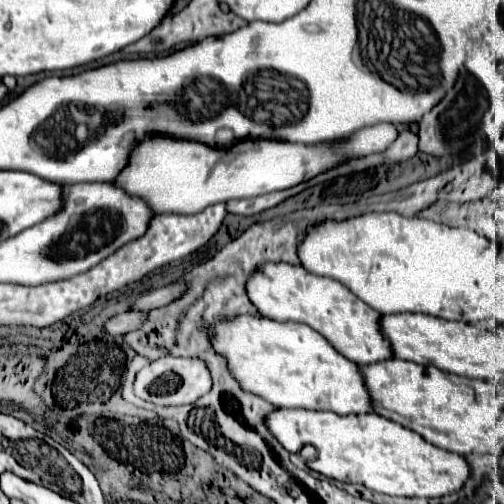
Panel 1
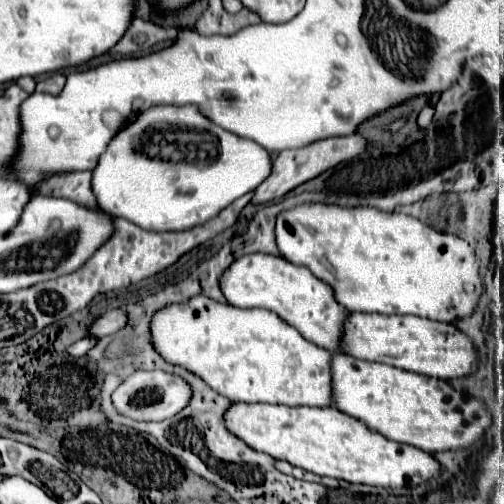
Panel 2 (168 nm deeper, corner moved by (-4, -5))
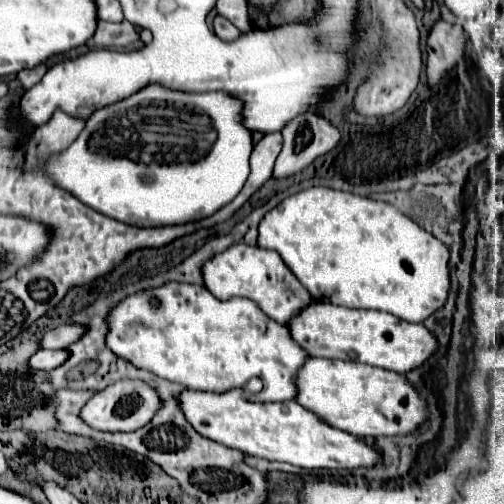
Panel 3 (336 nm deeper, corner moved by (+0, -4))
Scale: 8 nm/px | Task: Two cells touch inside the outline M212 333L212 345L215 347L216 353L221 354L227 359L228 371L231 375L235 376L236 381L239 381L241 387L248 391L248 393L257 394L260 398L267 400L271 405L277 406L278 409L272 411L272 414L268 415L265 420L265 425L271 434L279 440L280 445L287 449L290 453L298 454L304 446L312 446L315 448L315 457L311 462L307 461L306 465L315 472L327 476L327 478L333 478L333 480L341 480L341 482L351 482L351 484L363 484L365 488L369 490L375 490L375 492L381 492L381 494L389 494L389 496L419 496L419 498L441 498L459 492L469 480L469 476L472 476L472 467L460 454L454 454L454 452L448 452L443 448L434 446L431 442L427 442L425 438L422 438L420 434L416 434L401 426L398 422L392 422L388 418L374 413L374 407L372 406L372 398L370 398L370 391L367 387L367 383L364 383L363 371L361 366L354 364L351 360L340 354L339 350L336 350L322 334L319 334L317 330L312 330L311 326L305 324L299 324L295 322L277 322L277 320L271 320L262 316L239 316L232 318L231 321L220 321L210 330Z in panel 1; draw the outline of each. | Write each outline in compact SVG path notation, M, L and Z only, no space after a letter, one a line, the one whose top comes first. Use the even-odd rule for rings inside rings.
M244 315L217 322L210 332L216 353L227 359L228 371L241 387L271 405L331 411L339 416L374 414L361 366L340 354L311 326Z
M278 408L272 411L265 420L265 425L271 434L279 440L280 445L290 453L298 454L304 446L315 448L315 457L306 465L315 472L341 480L351 484L363 484L369 490L389 494L389 496L419 496L419 498L441 498L459 492L472 476L472 467L460 454L448 452L443 448L427 442L420 434L416 434L401 426L398 422L392 422L388 418L374 414L348 414L339 416L331 411L304 410L304 408Z

